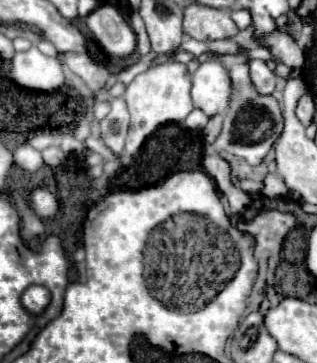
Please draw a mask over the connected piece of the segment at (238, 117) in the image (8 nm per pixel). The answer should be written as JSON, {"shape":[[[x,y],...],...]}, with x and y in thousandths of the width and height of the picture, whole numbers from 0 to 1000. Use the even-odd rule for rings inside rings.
{"shape":[[[700,152],[700,157],[688,157],[688,168],[707,174],[707,185],[726,196],[738,251],[732,251],[726,295],[707,311],[700,366],[669,405],[675,405],[681,421],[757,427],[789,455],[814,455],[833,438],[833,427],[852,416],[858,394],[877,383],[877,372],[890,366],[890,350],[896,350],[896,328],[890,328],[890,311],[883,311],[877,278],[858,262],[826,267],[795,245],[789,218],[782,218],[782,163],[776,157]]]}

